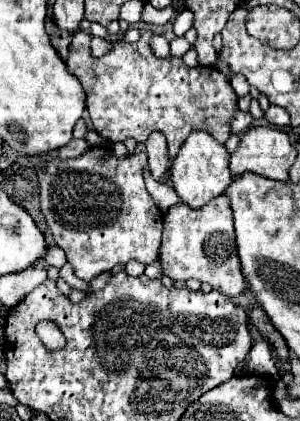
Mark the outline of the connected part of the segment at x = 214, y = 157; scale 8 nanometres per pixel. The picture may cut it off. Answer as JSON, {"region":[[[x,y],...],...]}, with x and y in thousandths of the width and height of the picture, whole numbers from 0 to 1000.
{"region":[[[650,309],[630,318],[630,328],[610,337],[603,356],[590,361],[577,394],[570,394],[570,432],[583,456],[597,461],[603,480],[617,480],[637,494],[670,494],[697,475],[743,461],[750,442],[777,428],[763,404],[763,361],[743,342],[730,342],[703,318],[683,309]]]}

